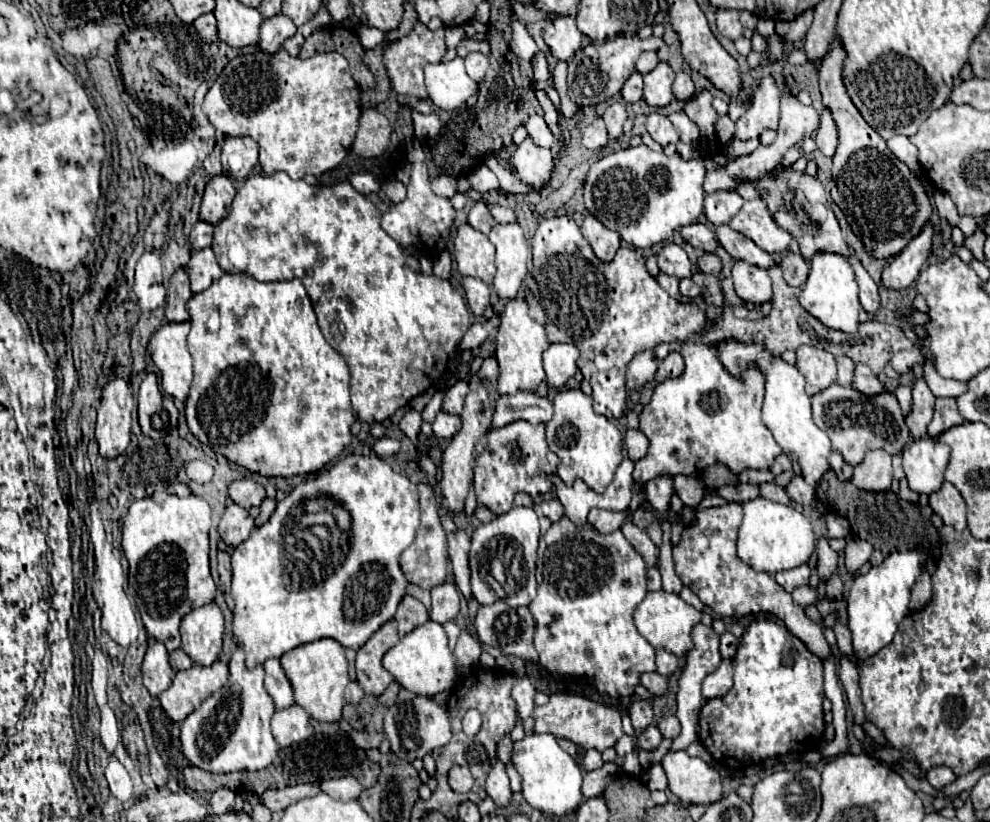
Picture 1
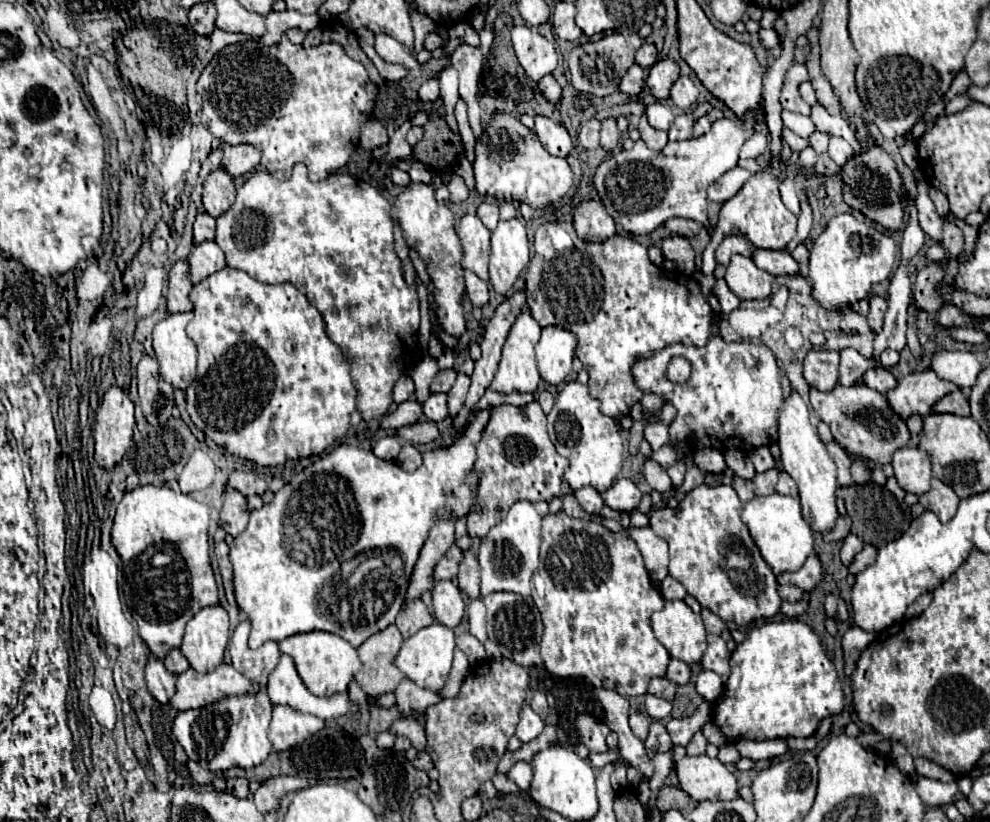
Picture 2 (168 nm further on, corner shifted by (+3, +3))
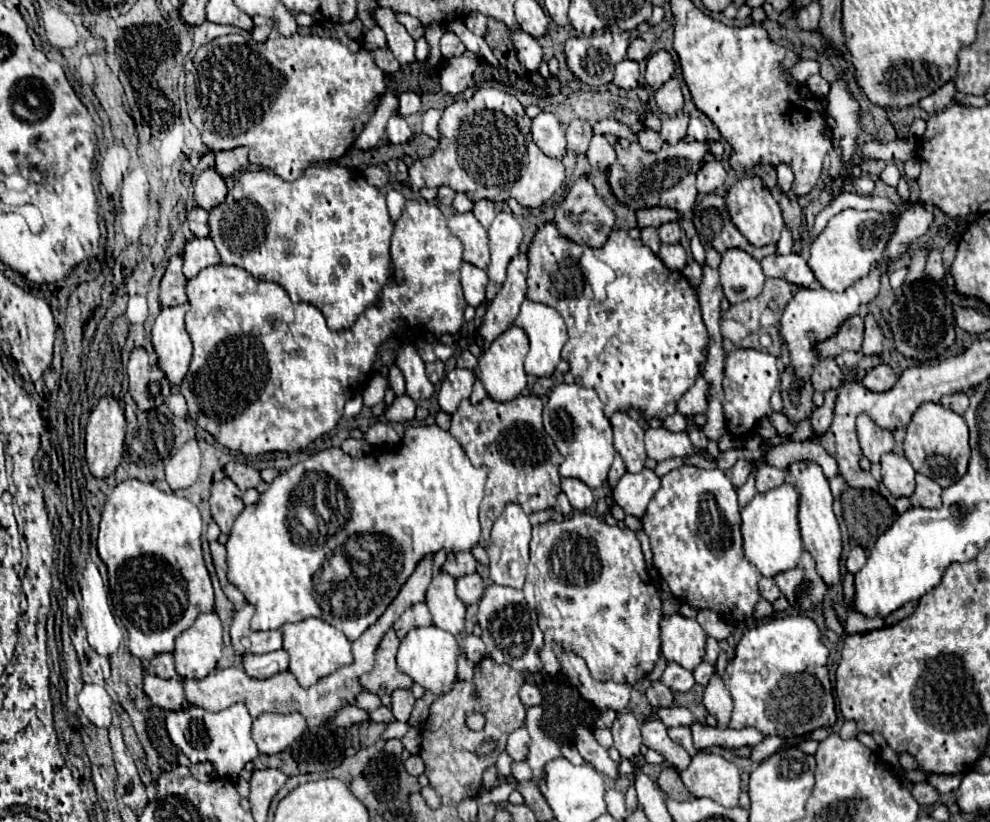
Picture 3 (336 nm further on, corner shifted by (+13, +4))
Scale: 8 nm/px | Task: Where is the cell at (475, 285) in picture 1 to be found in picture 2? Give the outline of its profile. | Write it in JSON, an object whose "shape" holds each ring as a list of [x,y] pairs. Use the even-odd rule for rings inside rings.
{"shape":[[[466,270],[464,280],[466,280],[466,294],[468,294],[472,306],[484,306],[488,302],[488,284],[470,270]]]}

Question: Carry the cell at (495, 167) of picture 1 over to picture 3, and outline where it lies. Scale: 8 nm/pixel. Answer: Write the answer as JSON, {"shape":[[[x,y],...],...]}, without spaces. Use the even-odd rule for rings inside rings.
{"shape":[[[446,29],[442,39],[440,39],[440,51],[442,51],[442,57],[452,59],[452,57],[462,55],[466,51],[466,47],[464,47],[464,43],[450,29]]]}

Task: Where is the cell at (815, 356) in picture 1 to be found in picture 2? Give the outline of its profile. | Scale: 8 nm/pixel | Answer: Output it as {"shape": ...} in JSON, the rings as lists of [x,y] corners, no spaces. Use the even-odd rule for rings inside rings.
{"shape":[[[808,350],[804,358],[804,380],[822,392],[834,388],[838,382],[838,352]]]}

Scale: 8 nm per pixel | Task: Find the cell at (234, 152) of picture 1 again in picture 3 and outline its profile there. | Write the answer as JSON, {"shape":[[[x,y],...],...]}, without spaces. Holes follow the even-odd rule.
{"shape":[[[236,147],[230,151],[216,153],[216,171],[222,177],[234,175],[244,167],[248,167],[248,149],[246,147]]]}

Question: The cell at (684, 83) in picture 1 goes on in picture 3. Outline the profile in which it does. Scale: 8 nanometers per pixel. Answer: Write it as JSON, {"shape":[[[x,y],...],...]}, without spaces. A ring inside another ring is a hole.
{"shape":[[[670,79],[660,89],[656,89],[654,99],[656,99],[658,109],[666,115],[674,115],[674,113],[682,111],[682,107],[684,107],[684,97],[680,91],[680,83],[676,79]]]}

